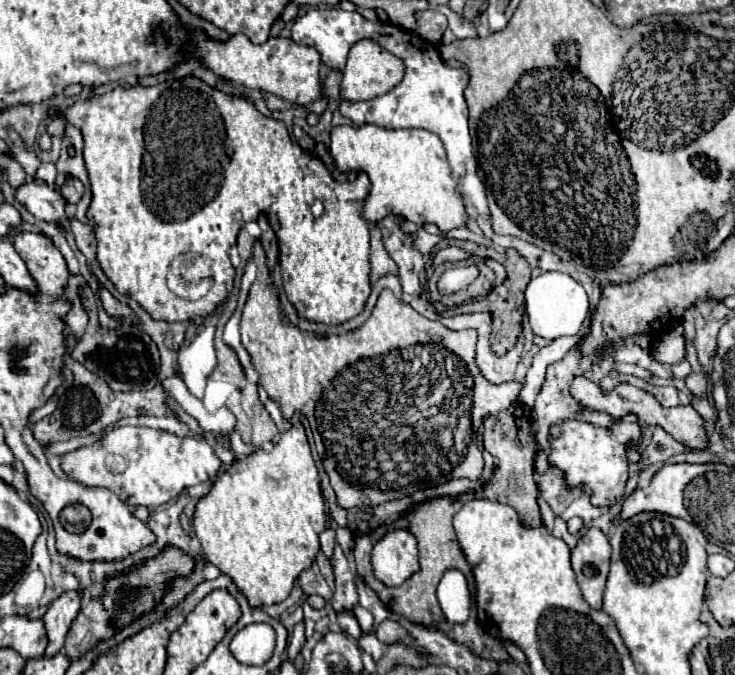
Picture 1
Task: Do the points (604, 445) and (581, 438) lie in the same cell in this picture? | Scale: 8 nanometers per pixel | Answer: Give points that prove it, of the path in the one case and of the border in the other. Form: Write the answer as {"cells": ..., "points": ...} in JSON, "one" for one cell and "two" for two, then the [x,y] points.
{"cells":"one","points":[[582,443]]}

